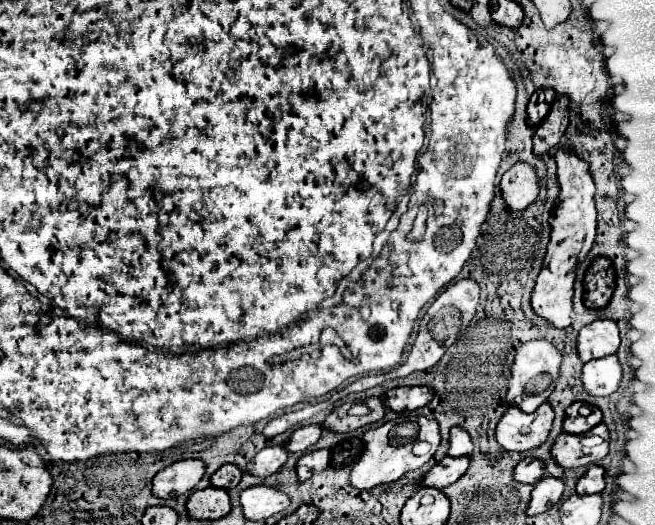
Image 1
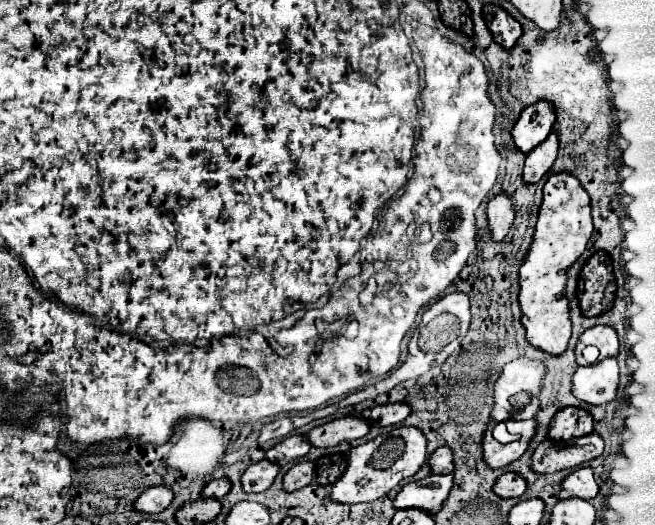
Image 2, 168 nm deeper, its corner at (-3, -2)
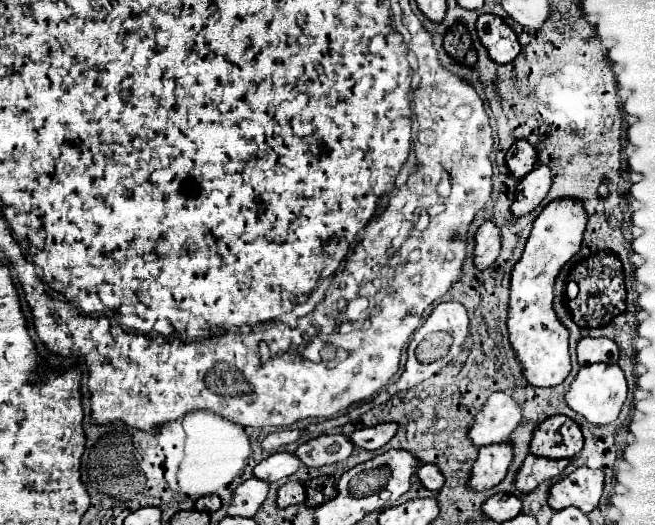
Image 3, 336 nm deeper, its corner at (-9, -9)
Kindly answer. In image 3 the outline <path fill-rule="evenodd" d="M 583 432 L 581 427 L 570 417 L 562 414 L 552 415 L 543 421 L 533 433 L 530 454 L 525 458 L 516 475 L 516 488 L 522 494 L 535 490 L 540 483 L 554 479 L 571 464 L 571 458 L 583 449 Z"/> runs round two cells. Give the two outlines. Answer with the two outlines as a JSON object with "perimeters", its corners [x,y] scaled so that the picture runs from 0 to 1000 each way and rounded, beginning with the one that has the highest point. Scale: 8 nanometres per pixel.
{"perimeters":[[[[843,790],[814,825],[809,865],[834,874],[867,874],[890,855],[887,813],[870,794]]],[[[808,865],[788,905],[788,930],[797,941],[817,933],[824,920],[846,912],[872,884],[867,874],[834,874]]]]}

